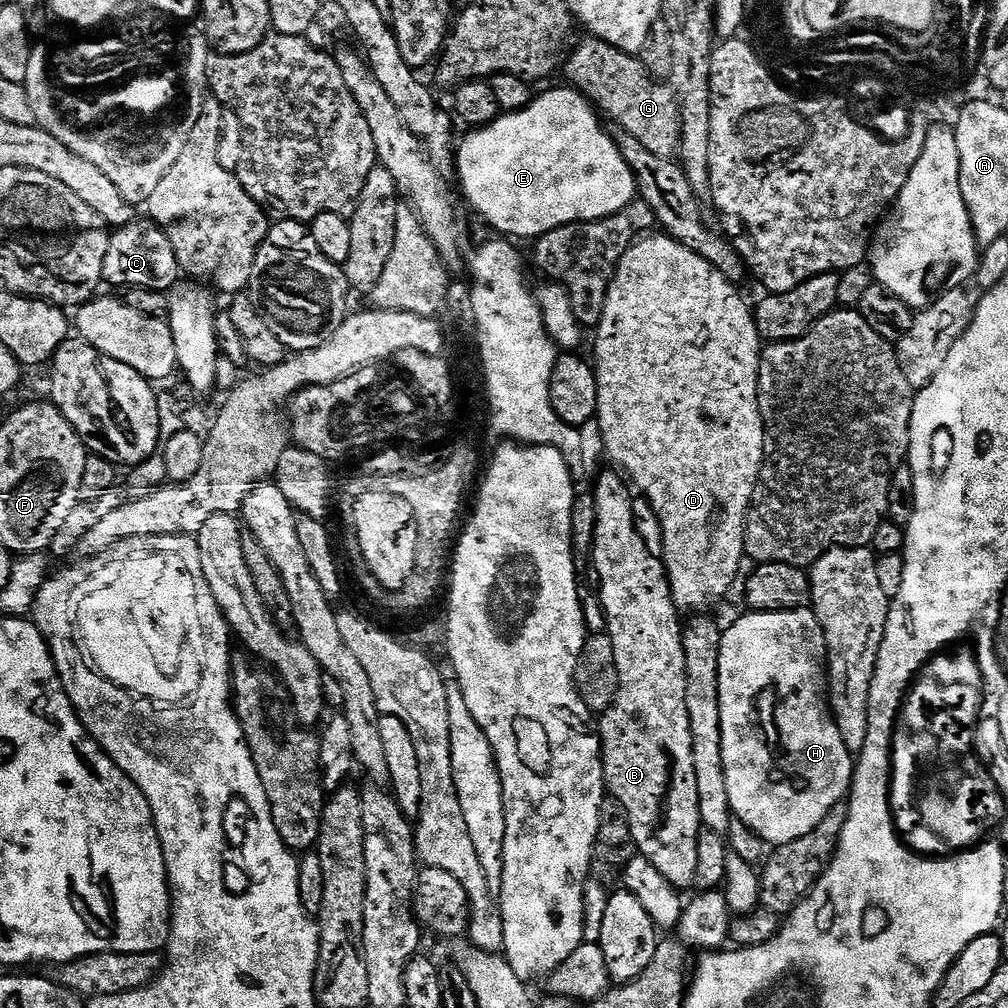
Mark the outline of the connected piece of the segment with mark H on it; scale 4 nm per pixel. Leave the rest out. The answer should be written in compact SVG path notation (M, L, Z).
M799 608L793 612L753 612L733 622L723 629L720 637L720 657L718 658L718 694L720 695L720 713L722 714L722 762L726 770L726 791L730 794L732 815L740 820L752 832L757 832L771 846L789 844L814 830L835 804L847 797L852 786L854 754L842 740L836 721L832 719L832 710L828 698L828 677L826 661L828 647L822 626L816 615L808 608Z

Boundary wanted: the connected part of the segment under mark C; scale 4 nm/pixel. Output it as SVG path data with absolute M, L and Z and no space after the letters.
M137 218L109 235L104 263L104 280L107 283L117 284L120 290L149 288L168 292L181 276L180 263L174 254L174 246L170 246L170 238L166 238L163 230L151 219Z

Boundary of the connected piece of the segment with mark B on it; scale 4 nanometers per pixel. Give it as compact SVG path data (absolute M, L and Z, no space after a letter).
M601 471L595 477L598 522L596 542L590 553L600 575L600 604L608 619L606 634L614 642L614 662L618 666L620 683L615 704L598 720L604 782L607 795L618 801L630 818L637 853L645 856L673 888L691 889L696 882L698 838L702 825L698 808L698 777L694 774L694 738L690 730L690 710L686 710L686 654L681 613L672 597L663 559L648 549L643 534L636 529L633 493L625 477L619 471L611 471Z

